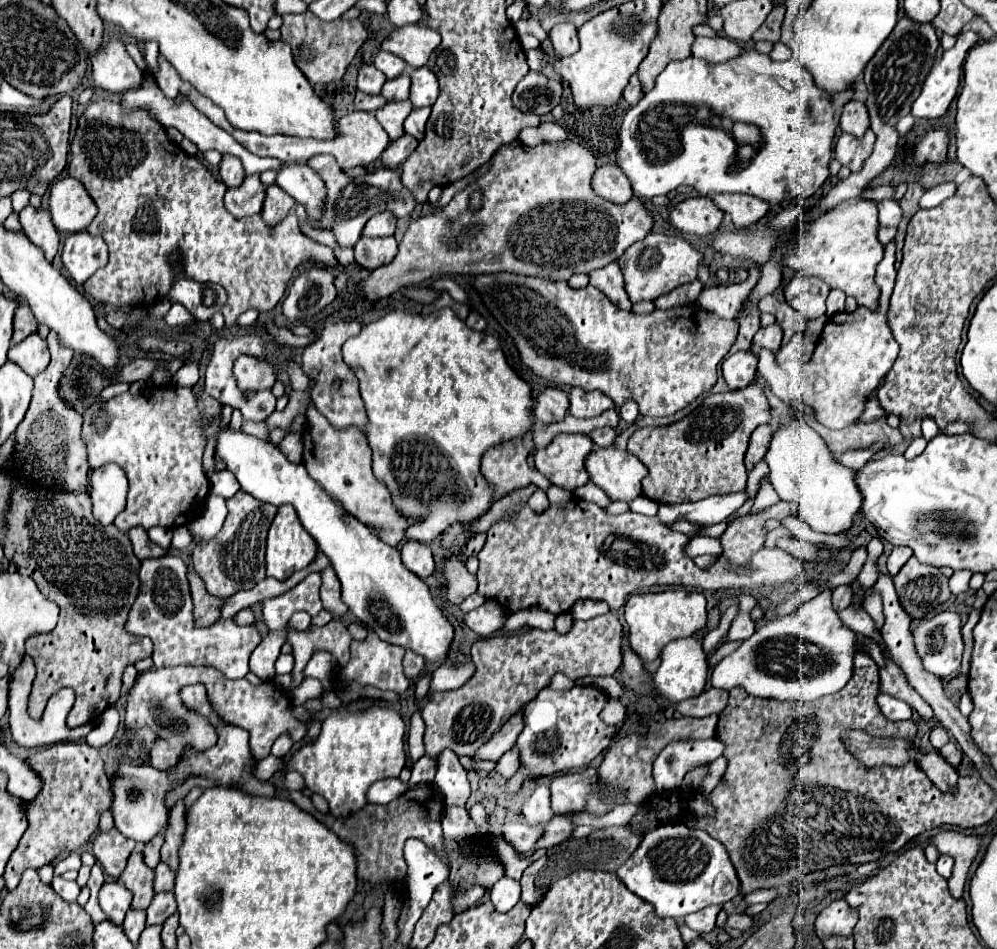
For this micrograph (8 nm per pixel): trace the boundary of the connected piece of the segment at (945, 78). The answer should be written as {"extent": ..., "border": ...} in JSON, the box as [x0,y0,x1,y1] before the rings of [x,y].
{"extent":[912,31,980,119],"border":[[[964,31],[958,35],[956,45],[948,51],[944,51],[942,59],[934,63],[930,69],[920,97],[912,105],[912,115],[918,119],[938,119],[942,117],[952,99],[958,93],[960,79],[962,79],[962,65],[968,55],[968,51],[978,43],[980,35],[974,31]]]}

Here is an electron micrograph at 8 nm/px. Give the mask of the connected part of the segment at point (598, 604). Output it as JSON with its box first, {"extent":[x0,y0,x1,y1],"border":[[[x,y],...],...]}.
{"extent":[570,600,605,621],"border":[[[580,600],[570,609],[570,615],[574,619],[584,619],[584,621],[603,614],[605,614],[604,601]]]}

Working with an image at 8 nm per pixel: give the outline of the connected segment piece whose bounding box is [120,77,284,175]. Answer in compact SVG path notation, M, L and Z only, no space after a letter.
M142 77L142 83L138 85L138 89L130 89L122 95L120 99L120 105L122 105L122 113L132 113L136 109L144 109L146 113L150 113L150 117L154 117L154 121L158 121L164 129L178 129L186 139L190 139L192 143L196 143L200 147L200 151L208 151L208 149L216 149L220 153L230 153L234 157L238 157L246 169L248 175L252 173L262 173L266 169L274 169L278 165L284 165L280 163L278 159L272 159L272 157L258 157L254 153L250 153L248 149L244 149L238 141L234 141L234 137L222 129L218 129L212 121L208 121L198 109L194 109L190 103L174 103L172 99L166 99L164 93L146 77Z

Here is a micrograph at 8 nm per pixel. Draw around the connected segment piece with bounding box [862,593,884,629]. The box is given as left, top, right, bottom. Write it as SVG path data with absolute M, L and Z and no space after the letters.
M878 593L868 595L868 597L862 601L862 607L866 609L866 613L874 619L876 627L880 629L880 625L884 623L884 615L882 615L882 599L878 597Z

